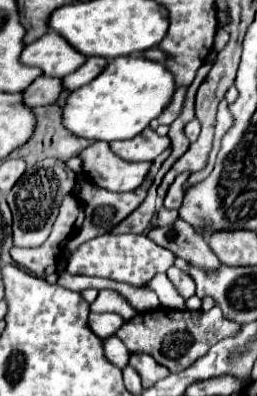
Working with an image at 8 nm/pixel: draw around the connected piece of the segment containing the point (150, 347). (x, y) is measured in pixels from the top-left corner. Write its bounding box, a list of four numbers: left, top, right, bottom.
[115,307,241,373]

